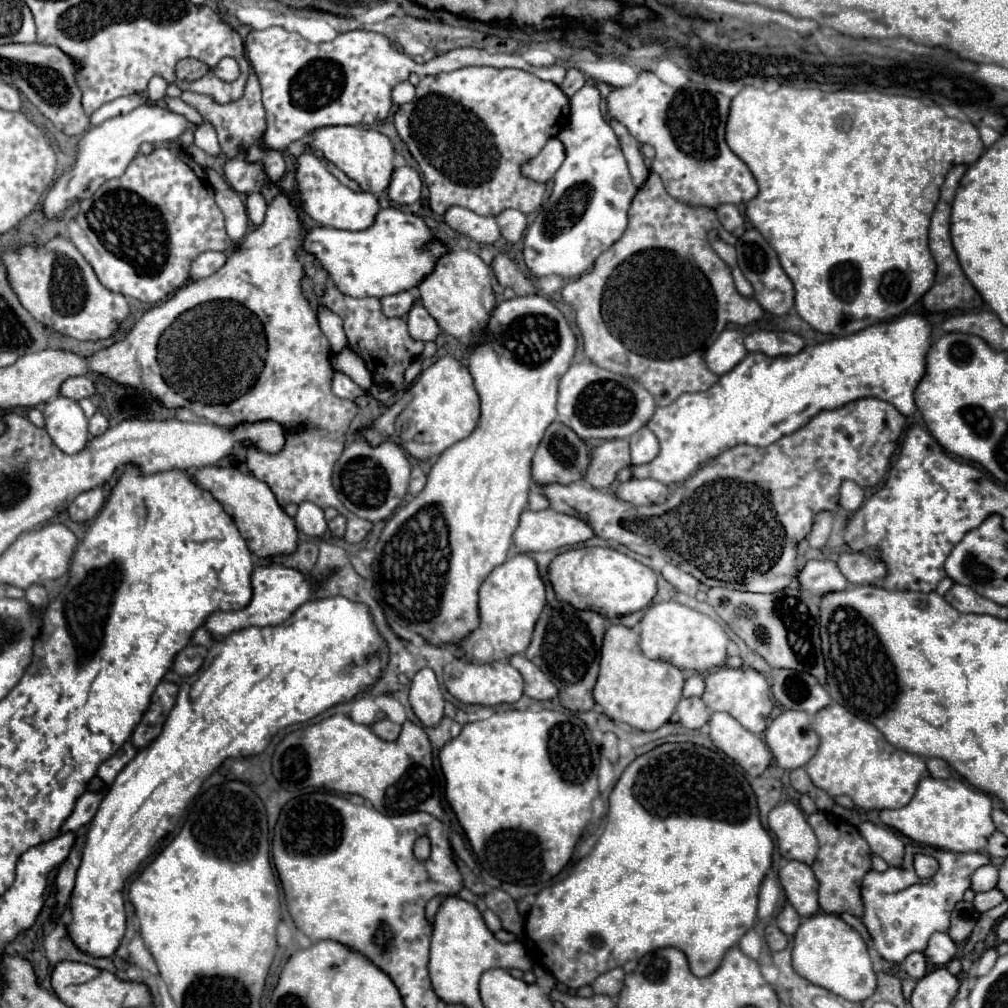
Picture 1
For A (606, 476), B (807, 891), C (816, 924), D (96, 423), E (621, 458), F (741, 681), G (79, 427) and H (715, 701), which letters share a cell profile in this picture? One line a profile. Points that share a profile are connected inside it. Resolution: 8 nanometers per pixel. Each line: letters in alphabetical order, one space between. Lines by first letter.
A E
B
C
D
F H
G

